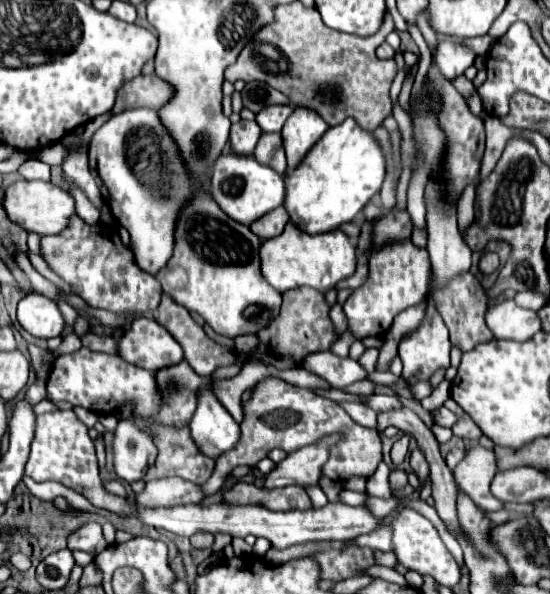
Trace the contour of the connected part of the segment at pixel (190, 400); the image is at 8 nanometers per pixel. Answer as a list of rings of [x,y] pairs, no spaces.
[[[186,361],[156,371],[158,389],[164,395],[164,407],[150,421],[164,425],[186,425],[196,409],[196,391],[210,387],[210,377],[200,377]]]

